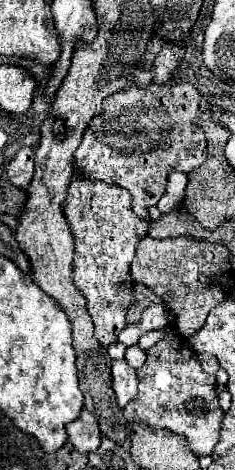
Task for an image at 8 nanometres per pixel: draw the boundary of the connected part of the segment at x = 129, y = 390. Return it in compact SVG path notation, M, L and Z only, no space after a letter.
M125 360L113 362L113 390L117 396L119 408L125 408L137 396L137 374L133 368L127 366Z

